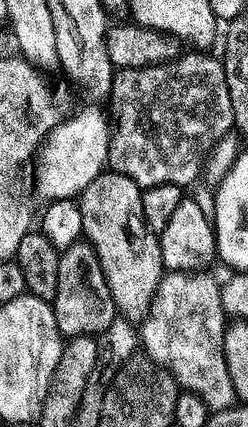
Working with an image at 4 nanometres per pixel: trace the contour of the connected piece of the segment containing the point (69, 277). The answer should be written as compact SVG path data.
M82 240L76 246L63 251L58 268L58 292L56 301L51 303L54 316L58 320L58 332L66 340L103 336L118 318L118 307L115 302L104 298L96 291L96 286L88 282L88 269L97 265L98 258L93 247Z

